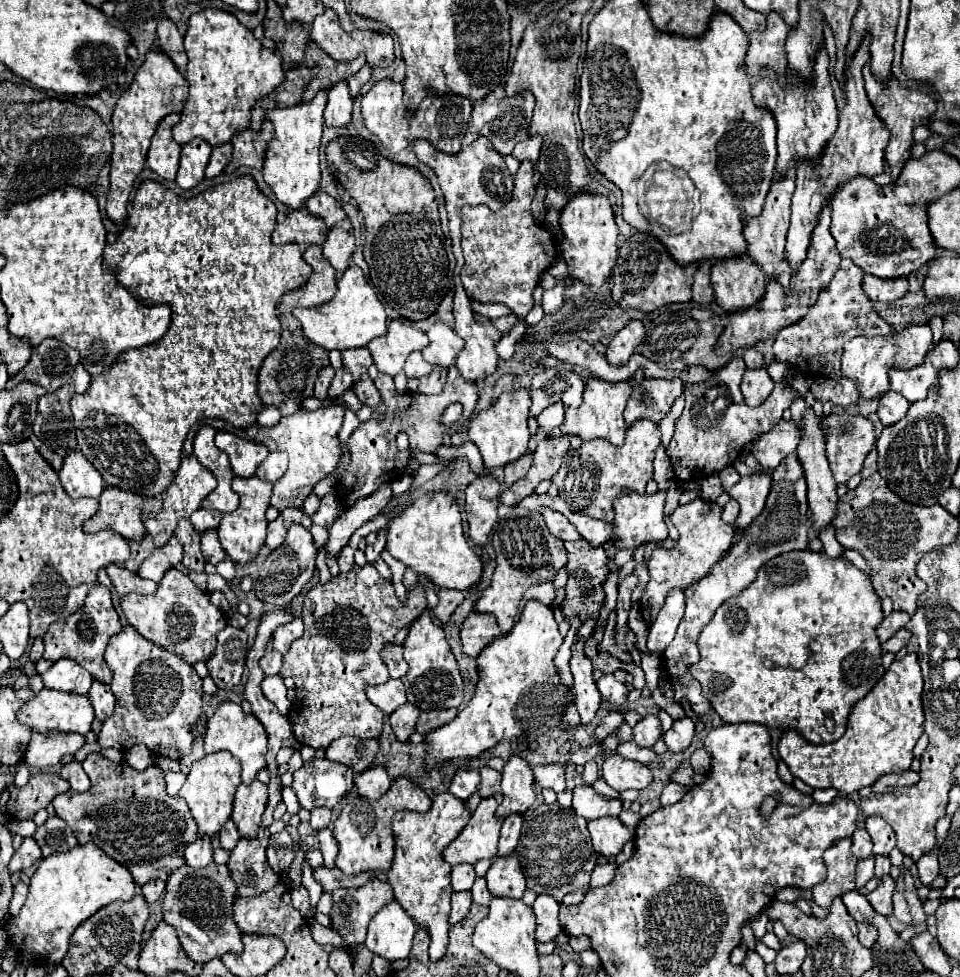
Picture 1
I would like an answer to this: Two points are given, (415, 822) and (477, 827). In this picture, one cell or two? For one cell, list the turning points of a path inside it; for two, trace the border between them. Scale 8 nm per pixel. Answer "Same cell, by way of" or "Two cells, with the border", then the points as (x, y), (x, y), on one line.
Two cells, with the border (452, 866), (443, 859), (443, 849), (459, 836), (465, 825), (469, 823), (472, 813)

